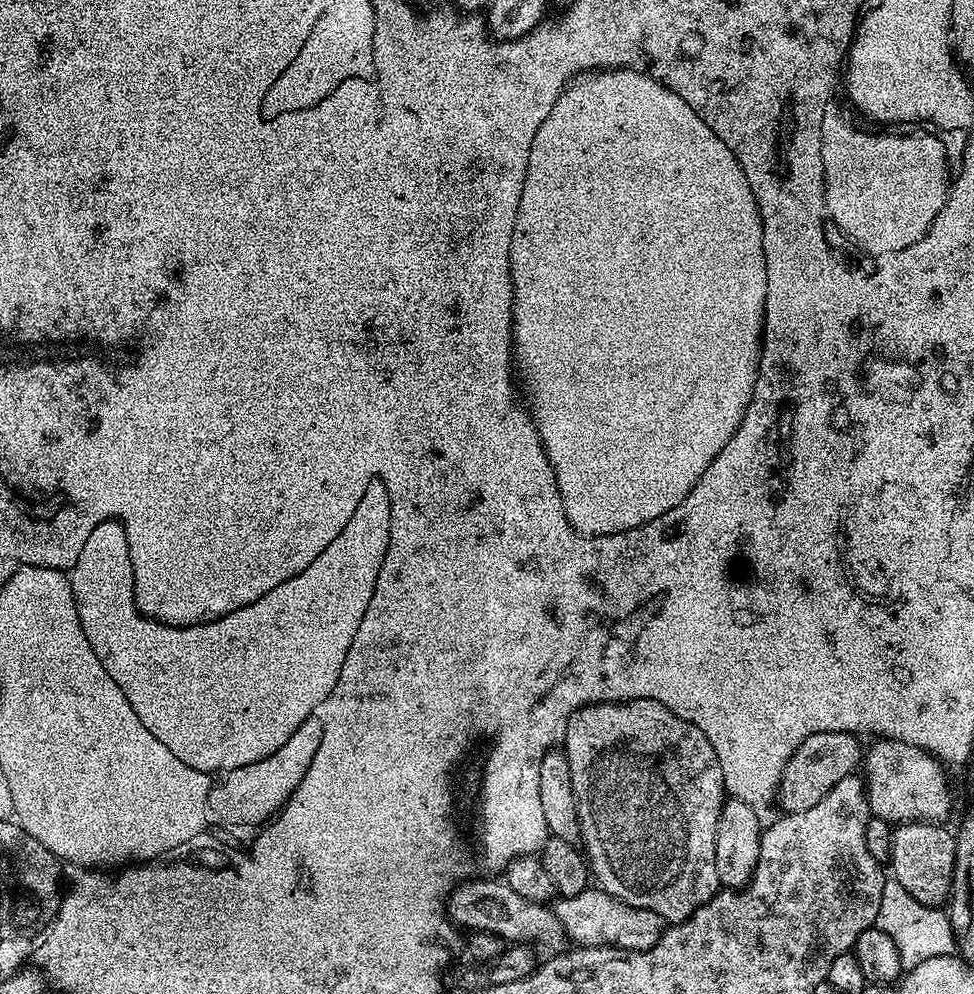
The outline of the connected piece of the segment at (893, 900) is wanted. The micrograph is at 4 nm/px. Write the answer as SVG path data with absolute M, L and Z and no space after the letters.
M891 878L884 881L882 906L878 906L875 927L894 938L894 946L898 946L898 954L905 969L926 962L928 958L951 956L956 952L956 935L952 932L947 911L927 908L922 902L918 902L918 898L910 898L910 894L902 890L900 883Z

